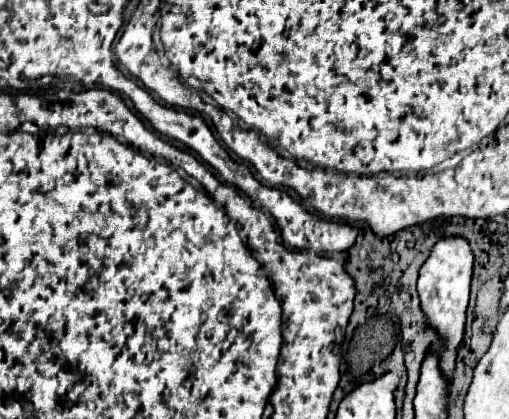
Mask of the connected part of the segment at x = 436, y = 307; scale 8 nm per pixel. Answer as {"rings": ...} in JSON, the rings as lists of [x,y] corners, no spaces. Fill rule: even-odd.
{"rings":[[[448,236],[434,244],[428,260],[420,268],[418,276],[418,294],[422,302],[422,310],[426,320],[440,332],[444,338],[444,352],[440,354],[440,368],[446,378],[452,380],[452,370],[456,366],[456,348],[464,336],[464,322],[466,322],[466,306],[470,294],[470,278],[472,278],[472,262],[474,254],[468,246],[468,240],[462,236]]]}

